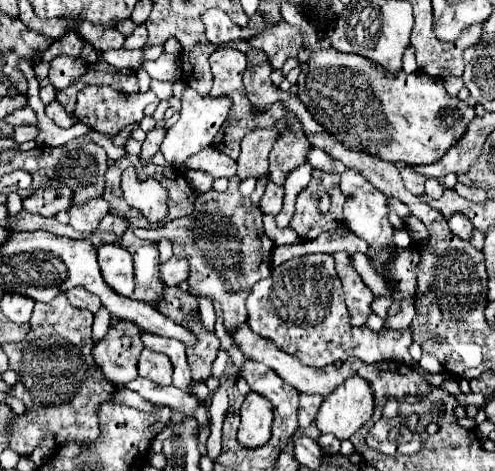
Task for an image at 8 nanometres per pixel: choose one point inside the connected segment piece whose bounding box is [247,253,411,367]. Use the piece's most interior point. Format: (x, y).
(300, 308)

